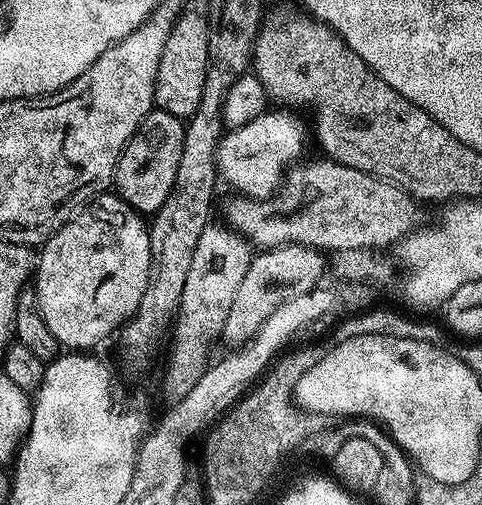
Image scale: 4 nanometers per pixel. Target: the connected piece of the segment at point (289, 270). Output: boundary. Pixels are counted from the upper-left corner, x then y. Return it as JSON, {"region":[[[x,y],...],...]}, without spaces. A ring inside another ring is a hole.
{"region":[[[281,244],[259,251],[232,298],[228,318],[220,331],[221,338],[230,343],[231,349],[242,347],[244,342],[254,337],[260,326],[264,326],[268,314],[272,314],[276,306],[288,302],[288,298],[308,294],[308,290],[323,283],[322,275],[328,272],[328,260],[326,262],[325,258],[327,259],[319,249],[309,248],[304,244]]]}

